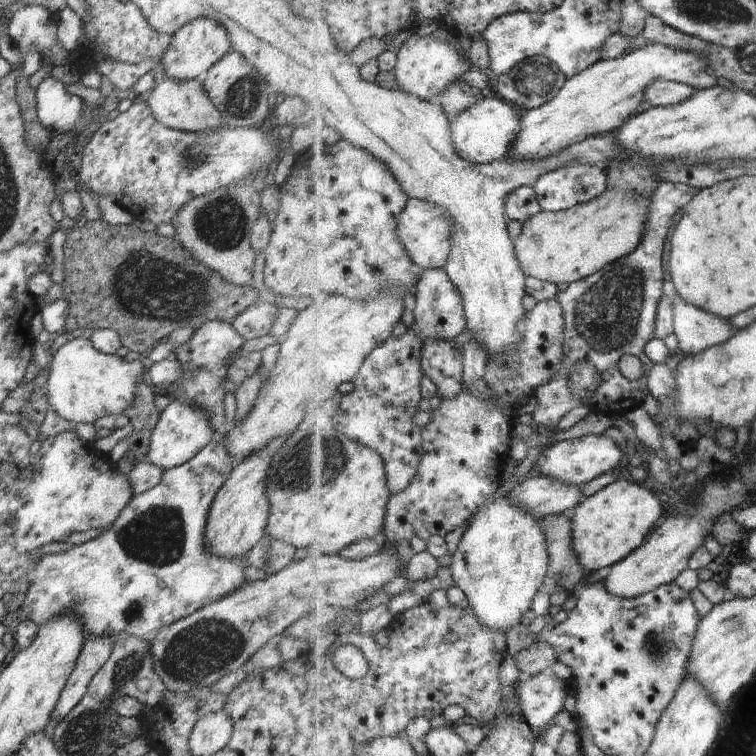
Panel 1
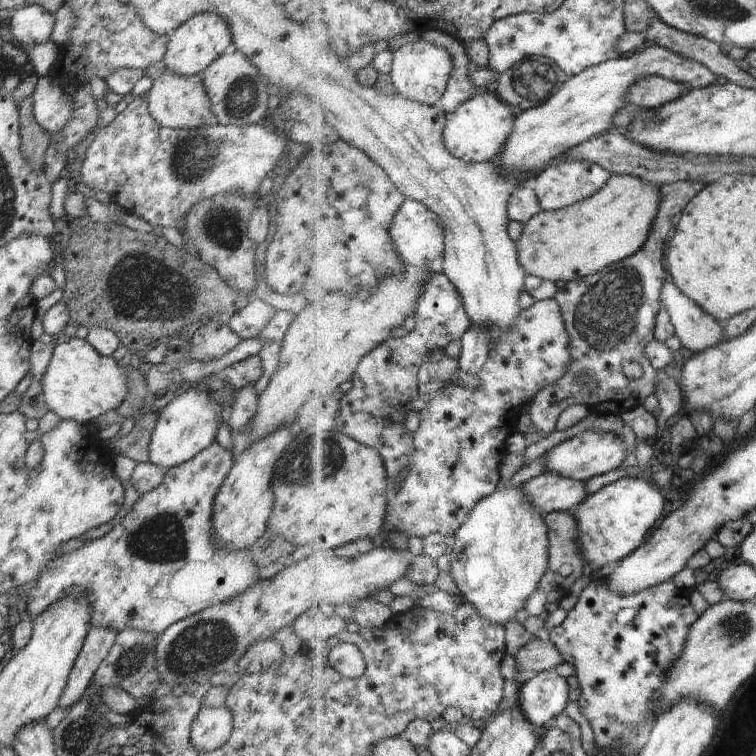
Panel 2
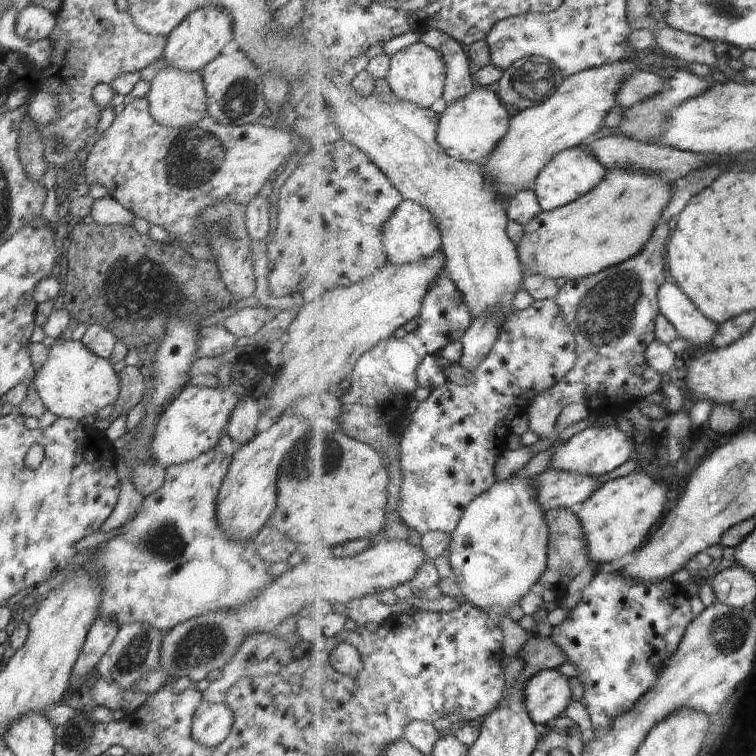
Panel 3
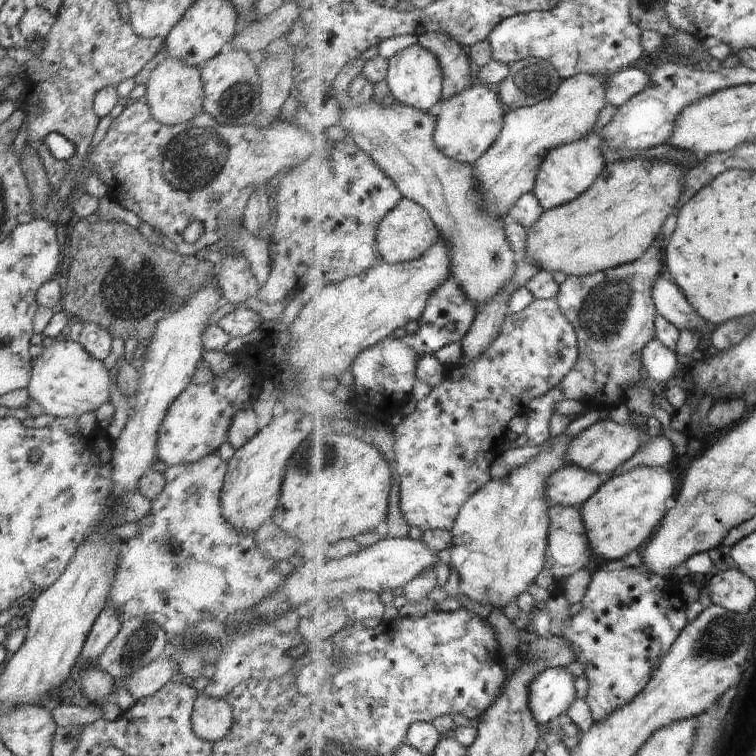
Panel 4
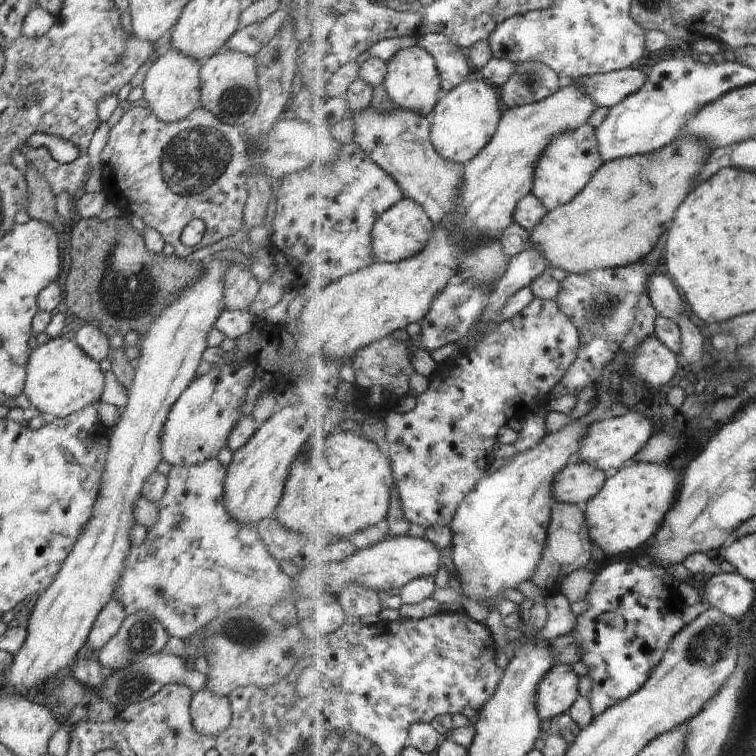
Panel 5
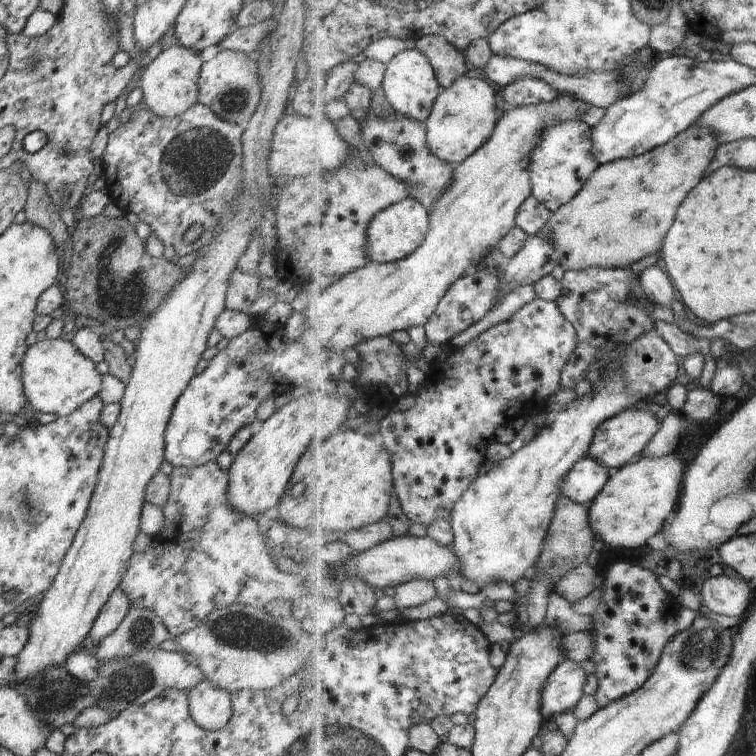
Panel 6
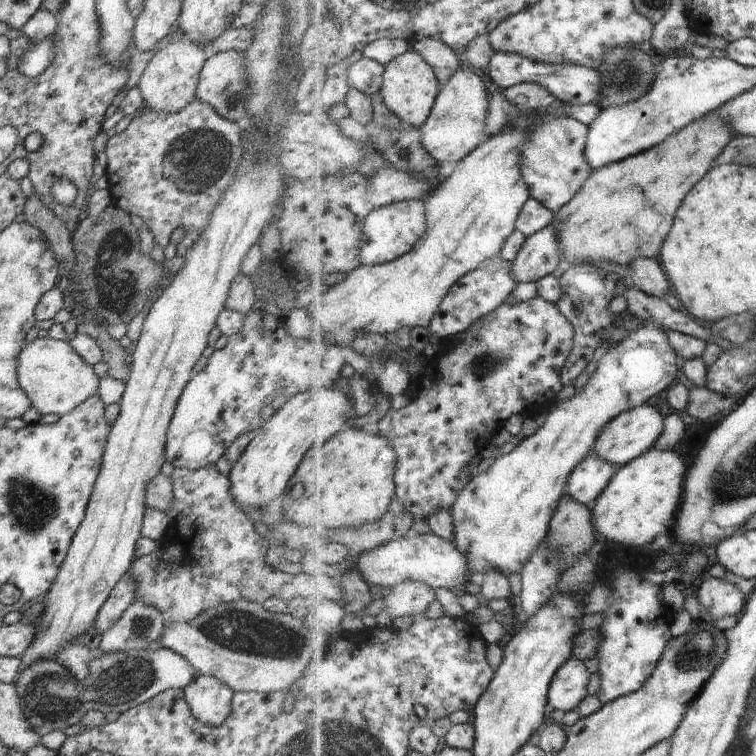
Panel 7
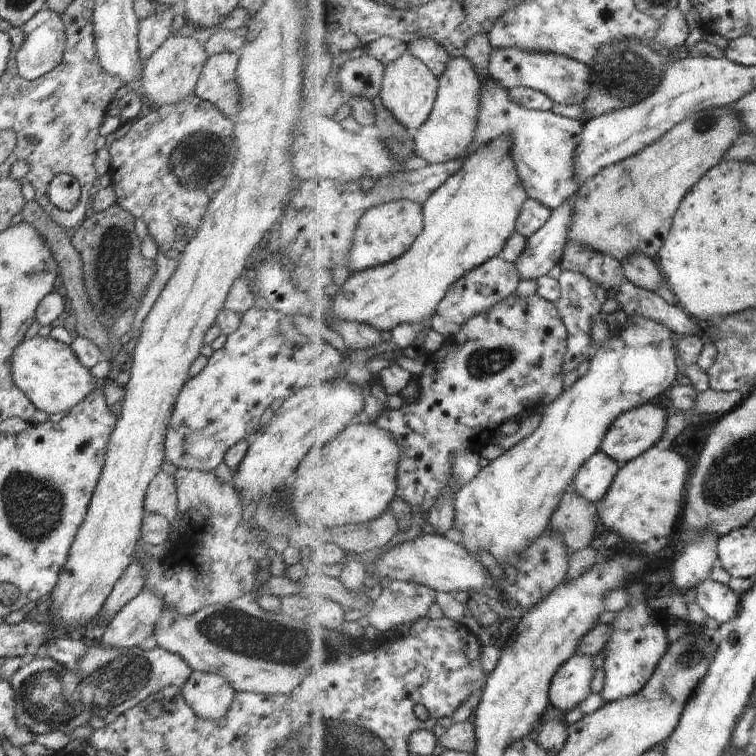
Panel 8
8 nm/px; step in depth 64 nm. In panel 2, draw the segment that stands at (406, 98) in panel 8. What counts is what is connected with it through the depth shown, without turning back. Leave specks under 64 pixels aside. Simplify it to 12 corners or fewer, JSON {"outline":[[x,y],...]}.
{"outline":[[420,38],[395,52],[399,92],[444,98],[455,68],[448,48]]}

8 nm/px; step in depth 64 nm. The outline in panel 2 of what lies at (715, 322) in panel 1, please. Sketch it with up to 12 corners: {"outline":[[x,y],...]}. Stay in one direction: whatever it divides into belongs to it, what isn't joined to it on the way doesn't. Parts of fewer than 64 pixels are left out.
{"outline":[[676,283],[665,284],[684,347],[704,352],[727,340],[725,323],[706,313]]}

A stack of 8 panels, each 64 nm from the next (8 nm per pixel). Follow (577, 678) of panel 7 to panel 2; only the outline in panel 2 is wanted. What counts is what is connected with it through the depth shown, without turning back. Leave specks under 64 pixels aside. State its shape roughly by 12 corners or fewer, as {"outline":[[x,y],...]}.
{"outline":[[557,667],[519,687],[534,726],[565,712],[570,684]]}

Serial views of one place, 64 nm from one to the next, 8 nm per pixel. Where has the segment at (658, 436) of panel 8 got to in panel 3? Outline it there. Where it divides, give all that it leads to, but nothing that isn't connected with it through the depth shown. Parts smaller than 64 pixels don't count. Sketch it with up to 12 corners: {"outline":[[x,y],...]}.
{"outline":[[590,426],[564,442],[551,466],[599,477],[632,460],[633,438]]}

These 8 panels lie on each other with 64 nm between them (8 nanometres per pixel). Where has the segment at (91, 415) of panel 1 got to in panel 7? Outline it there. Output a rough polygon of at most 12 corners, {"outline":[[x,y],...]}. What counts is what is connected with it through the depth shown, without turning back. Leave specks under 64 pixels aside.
{"outline":[[36,338],[17,356],[31,406],[70,414],[99,377],[69,340]]}

